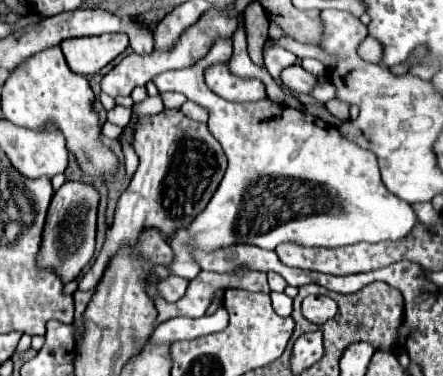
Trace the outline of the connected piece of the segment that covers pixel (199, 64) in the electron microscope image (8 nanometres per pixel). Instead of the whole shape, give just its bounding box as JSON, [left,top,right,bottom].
[152,39,418,281]

